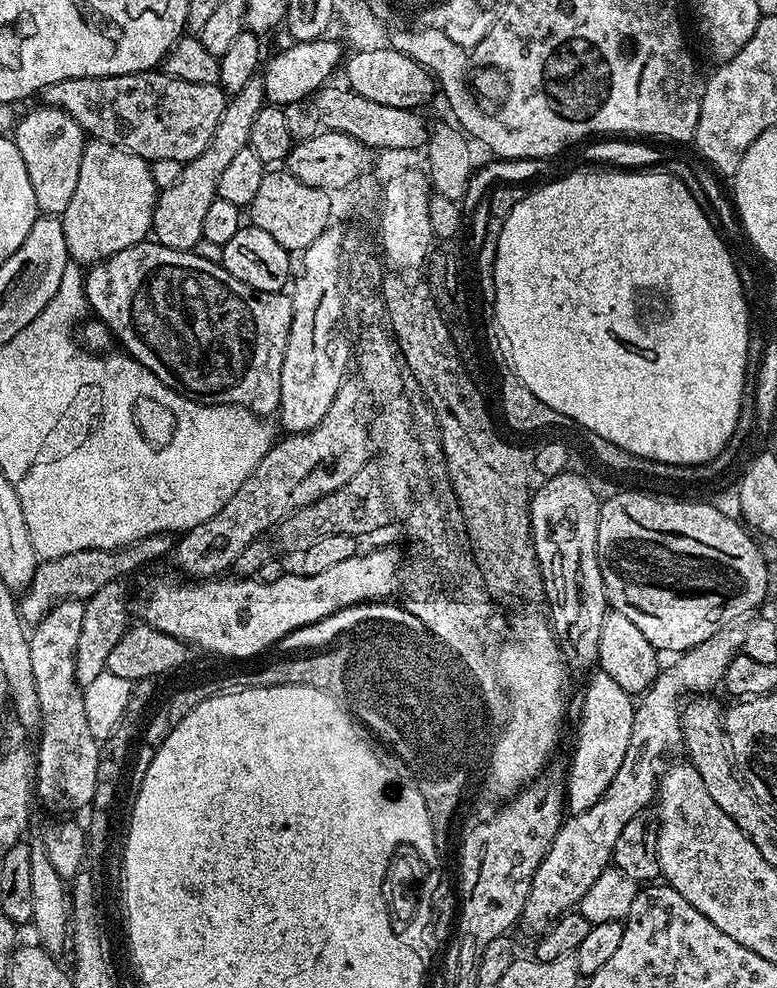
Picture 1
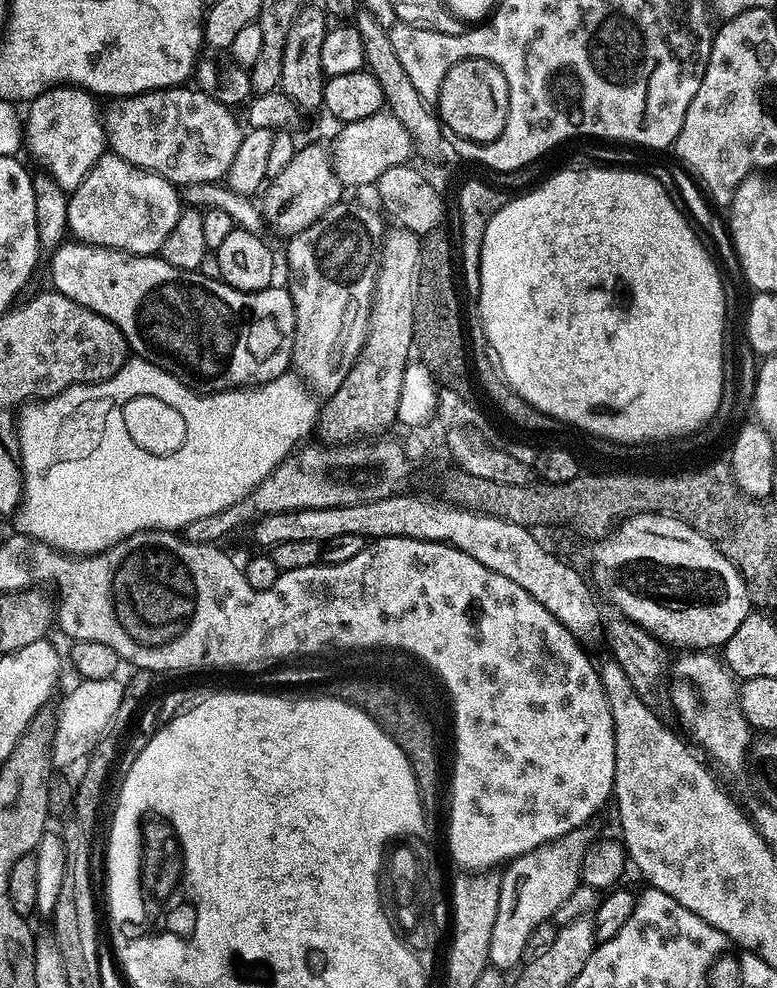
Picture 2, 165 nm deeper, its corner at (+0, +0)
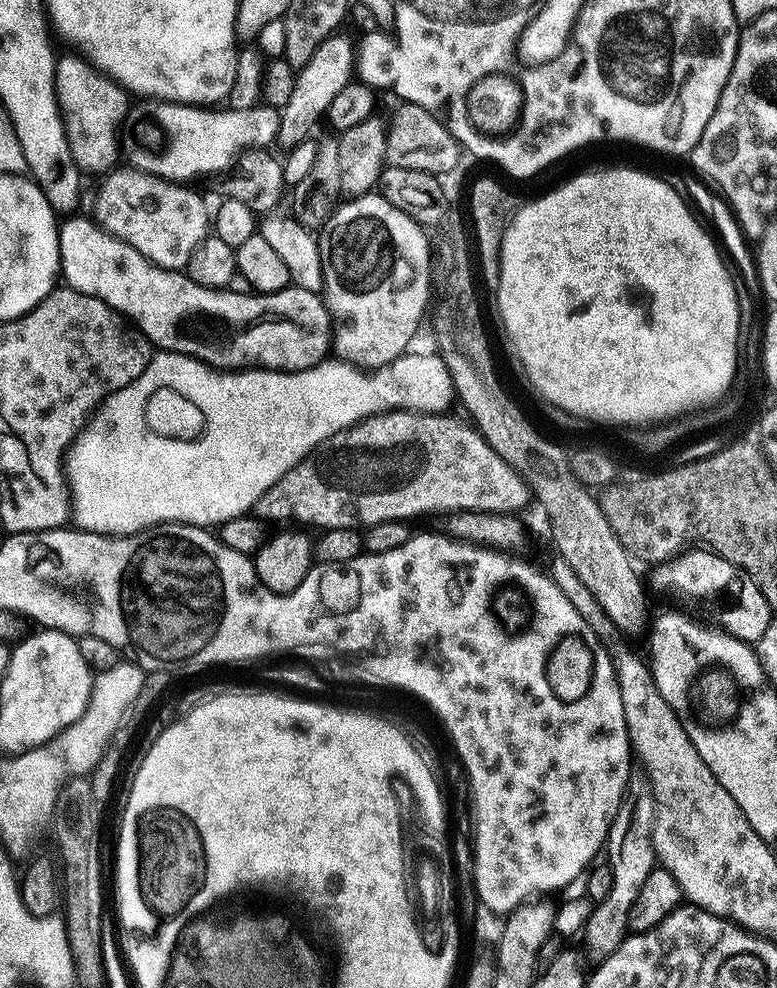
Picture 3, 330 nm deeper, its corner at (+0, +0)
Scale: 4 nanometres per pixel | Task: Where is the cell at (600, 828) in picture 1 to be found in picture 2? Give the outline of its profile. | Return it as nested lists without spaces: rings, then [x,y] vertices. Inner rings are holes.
[[[587,827],[576,828],[573,832],[567,832],[556,840],[550,840],[516,857],[505,867],[507,870],[500,879],[498,914],[490,934],[488,963],[493,969],[515,969],[525,959],[524,951],[530,948],[530,941],[535,937],[538,925],[551,921],[558,908],[582,884],[584,859],[594,840],[588,831]]]

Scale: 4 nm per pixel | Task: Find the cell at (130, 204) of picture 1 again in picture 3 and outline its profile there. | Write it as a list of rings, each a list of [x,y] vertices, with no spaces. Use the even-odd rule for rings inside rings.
[[[128,166],[109,171],[101,180],[96,192],[96,223],[159,268],[183,269],[209,235],[210,208],[188,189],[191,187],[145,176]]]

